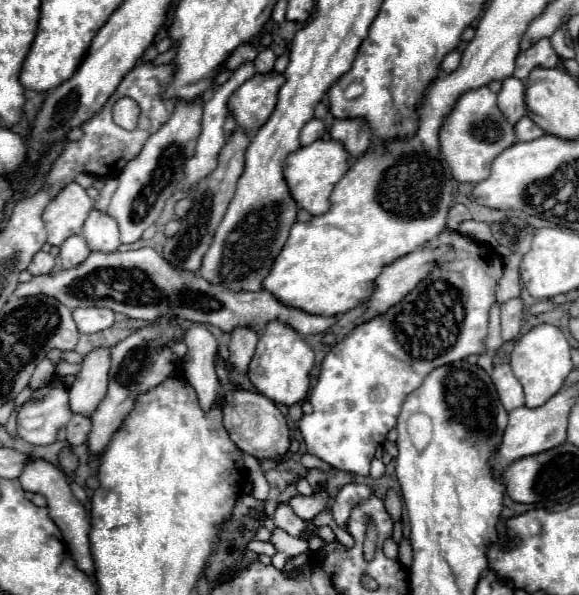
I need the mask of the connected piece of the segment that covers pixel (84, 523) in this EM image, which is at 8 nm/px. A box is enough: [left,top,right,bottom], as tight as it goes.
[19,459,95,577]

